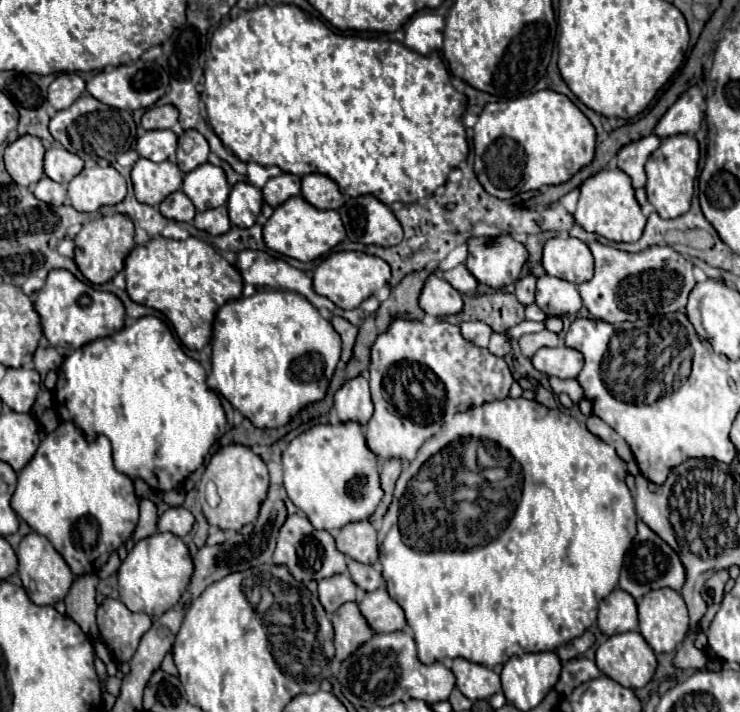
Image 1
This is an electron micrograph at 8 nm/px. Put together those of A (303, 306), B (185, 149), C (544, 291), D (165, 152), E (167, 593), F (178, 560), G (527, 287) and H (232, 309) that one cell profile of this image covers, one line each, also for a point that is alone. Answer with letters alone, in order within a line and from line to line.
A H
B
C
D
E F
G

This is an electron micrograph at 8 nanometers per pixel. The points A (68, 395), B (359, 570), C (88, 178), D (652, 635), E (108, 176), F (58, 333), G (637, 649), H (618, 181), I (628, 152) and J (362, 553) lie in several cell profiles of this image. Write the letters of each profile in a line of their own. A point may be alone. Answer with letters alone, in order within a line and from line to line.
A
B
C E
D
F
G
H
I
J

